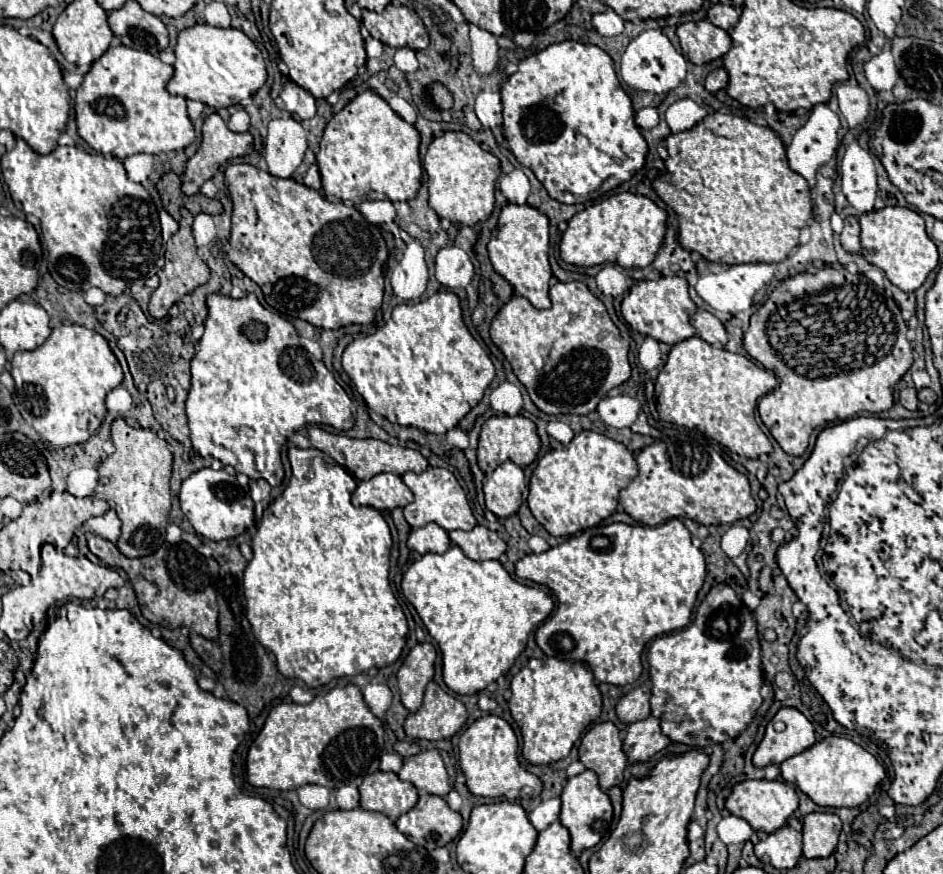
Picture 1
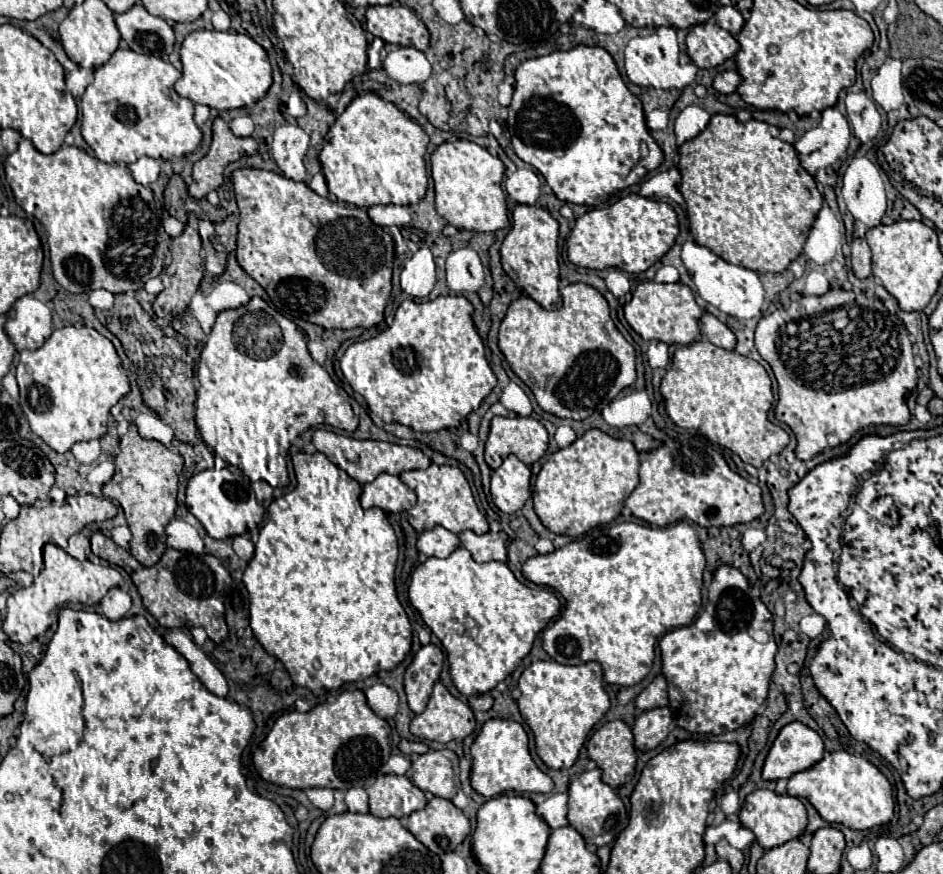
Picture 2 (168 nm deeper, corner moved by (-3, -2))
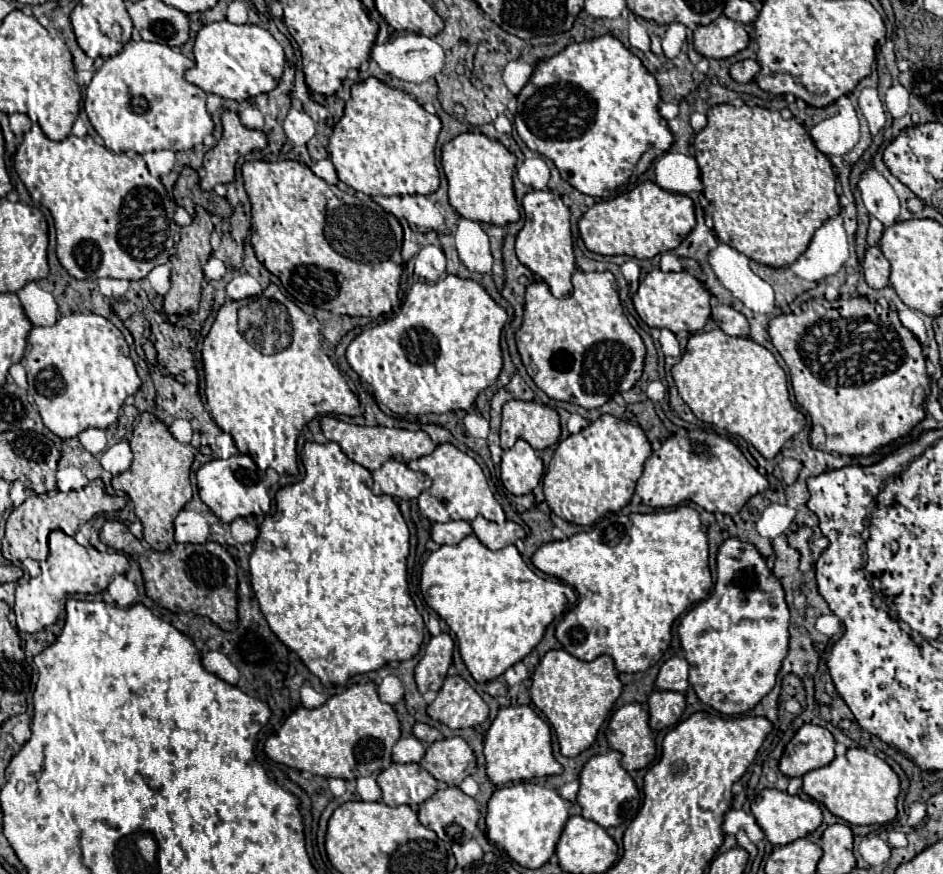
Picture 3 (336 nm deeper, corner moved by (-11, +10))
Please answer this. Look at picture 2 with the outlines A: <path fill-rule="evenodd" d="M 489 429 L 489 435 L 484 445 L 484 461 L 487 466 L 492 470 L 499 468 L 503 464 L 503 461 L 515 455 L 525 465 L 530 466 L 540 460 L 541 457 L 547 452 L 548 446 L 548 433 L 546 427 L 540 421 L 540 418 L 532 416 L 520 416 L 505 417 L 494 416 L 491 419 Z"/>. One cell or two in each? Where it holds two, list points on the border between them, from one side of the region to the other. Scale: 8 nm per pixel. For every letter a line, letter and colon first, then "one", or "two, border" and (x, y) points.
A: one

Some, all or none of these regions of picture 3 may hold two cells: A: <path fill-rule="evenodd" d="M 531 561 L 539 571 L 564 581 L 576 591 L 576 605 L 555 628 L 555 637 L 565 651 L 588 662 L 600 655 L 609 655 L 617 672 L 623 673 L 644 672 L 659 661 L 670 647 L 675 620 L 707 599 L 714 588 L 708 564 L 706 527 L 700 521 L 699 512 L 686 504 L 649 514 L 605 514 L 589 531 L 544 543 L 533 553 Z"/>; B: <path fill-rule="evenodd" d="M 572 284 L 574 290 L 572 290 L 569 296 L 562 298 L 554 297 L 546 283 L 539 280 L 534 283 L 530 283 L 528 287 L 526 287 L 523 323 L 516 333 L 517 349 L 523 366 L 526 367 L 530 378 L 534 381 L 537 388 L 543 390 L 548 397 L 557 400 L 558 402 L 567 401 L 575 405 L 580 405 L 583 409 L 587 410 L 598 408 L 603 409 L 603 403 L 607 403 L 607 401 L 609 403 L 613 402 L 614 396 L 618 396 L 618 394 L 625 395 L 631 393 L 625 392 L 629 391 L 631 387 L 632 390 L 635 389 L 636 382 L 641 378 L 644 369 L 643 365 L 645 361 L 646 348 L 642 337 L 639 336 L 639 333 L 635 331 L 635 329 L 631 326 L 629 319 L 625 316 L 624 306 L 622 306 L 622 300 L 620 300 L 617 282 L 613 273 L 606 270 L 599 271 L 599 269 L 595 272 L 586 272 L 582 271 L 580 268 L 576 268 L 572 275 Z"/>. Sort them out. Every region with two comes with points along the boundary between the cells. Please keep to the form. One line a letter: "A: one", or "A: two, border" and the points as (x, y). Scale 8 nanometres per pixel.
A: one
B: one

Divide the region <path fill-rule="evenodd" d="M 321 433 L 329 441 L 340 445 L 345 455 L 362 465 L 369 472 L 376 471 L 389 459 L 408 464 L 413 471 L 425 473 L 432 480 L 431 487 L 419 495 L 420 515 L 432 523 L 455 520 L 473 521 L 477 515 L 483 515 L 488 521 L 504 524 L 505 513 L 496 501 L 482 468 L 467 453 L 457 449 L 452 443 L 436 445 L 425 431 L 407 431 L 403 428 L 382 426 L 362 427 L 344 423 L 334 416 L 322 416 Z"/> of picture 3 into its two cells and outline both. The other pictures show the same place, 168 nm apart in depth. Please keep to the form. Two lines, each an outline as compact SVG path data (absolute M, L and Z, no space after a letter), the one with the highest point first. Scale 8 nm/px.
M322 416L320 422L321 433L326 439L340 445L349 459L362 465L369 472L376 471L376 469L379 469L389 459L396 459L396 461L409 464L411 460L429 455L429 453L437 448L436 443L433 443L429 435L422 430L407 431L407 429L403 428L396 429L382 426L362 427L357 424L350 425L349 423L344 423L344 421L334 416Z
M441 443L437 448L408 464L413 471L425 473L432 480L431 487L419 495L418 510L420 515L432 523L455 520L473 521L477 515L483 515L488 521L504 524L505 513L496 501L482 468L467 453L457 449L452 443Z

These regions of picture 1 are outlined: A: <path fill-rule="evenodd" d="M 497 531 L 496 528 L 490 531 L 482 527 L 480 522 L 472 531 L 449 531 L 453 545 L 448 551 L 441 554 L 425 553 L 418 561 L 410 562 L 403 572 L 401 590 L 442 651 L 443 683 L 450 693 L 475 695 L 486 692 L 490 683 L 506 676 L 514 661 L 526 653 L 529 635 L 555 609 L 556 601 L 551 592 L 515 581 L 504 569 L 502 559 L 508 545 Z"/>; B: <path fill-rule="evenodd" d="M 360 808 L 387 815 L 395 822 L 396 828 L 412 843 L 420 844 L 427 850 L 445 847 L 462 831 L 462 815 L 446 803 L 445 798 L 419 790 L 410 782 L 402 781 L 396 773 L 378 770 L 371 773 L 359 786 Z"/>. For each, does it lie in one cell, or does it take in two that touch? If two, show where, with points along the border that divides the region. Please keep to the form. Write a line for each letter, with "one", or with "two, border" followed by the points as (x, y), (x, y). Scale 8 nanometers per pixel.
A: two, border (453, 544), (474, 560), (501, 560)
B: two, border (420, 793), (415, 804), (395, 822)

